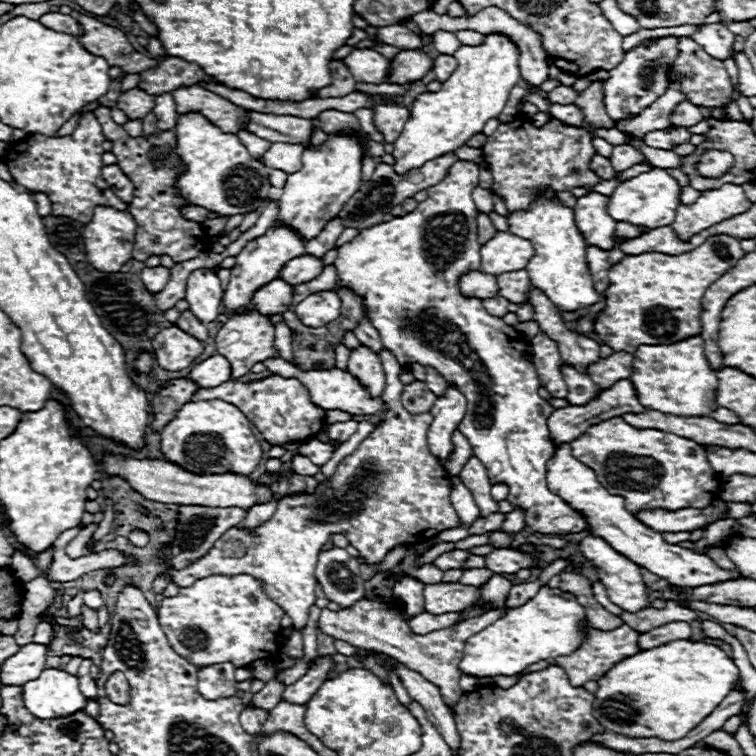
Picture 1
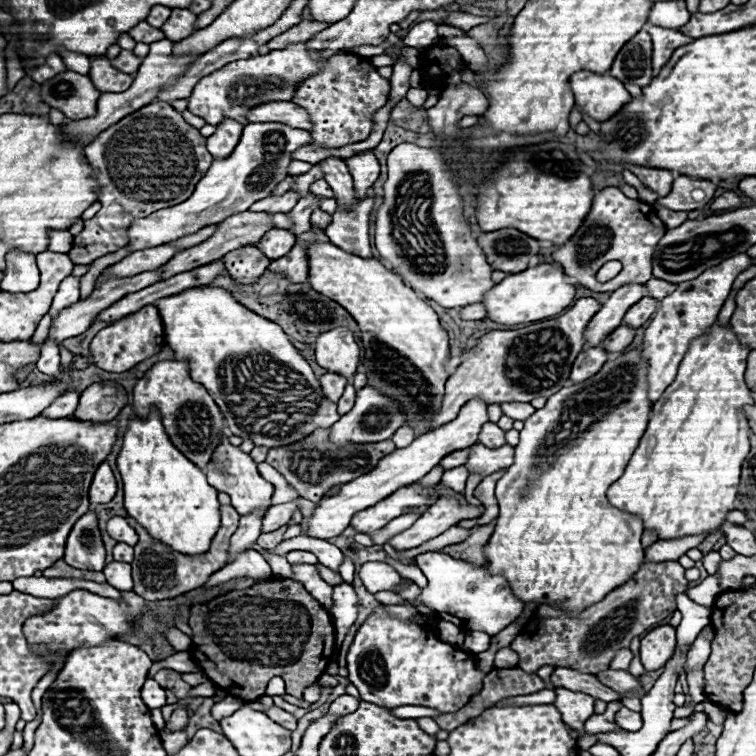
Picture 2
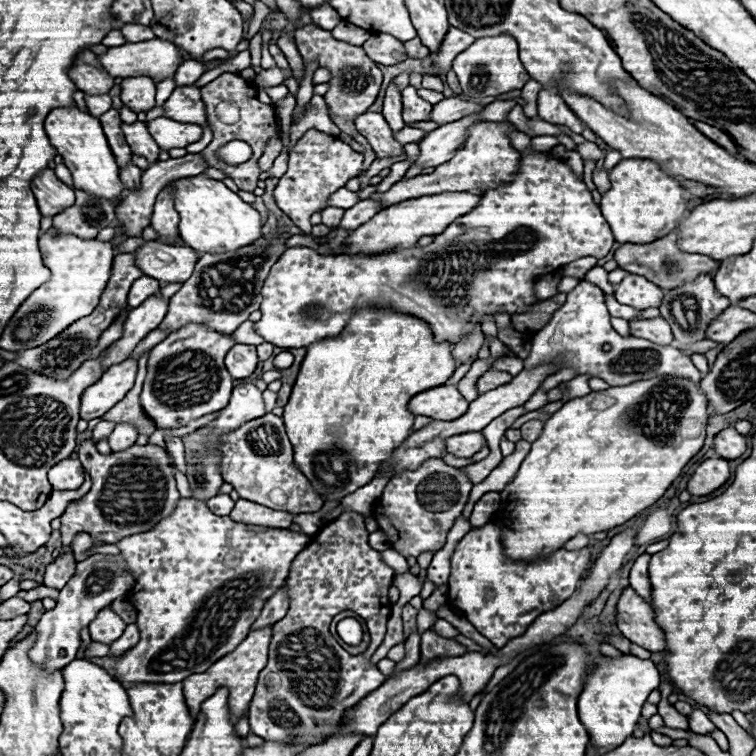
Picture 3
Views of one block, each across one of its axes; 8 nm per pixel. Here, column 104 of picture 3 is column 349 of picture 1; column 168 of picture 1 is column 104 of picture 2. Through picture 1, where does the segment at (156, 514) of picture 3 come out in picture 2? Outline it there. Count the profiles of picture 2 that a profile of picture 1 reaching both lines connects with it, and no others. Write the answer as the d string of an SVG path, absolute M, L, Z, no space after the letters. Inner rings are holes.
M110 562L104 568L104 576L106 576L106 582L110 586L114 586L116 590L120 590L120 592L132 590L130 564L126 564L126 562Z

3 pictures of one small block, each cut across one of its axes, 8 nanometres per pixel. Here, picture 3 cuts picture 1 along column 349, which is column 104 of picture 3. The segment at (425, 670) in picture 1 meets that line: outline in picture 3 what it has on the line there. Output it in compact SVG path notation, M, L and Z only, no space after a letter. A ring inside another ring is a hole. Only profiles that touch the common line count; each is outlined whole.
M104 608L98 612L98 616L90 622L90 636L94 642L102 642L102 644L112 644L114 640L118 640L126 628L126 624L122 622L122 618L112 612L110 608Z

